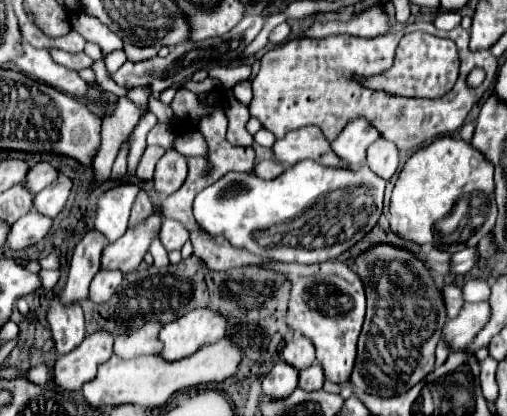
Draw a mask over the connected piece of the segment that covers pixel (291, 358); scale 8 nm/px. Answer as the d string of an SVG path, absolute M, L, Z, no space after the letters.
M295 336L281 352L281 358L293 366L295 370L303 370L307 366L311 366L315 362L315 348L311 346L311 342L307 342L307 338L303 336Z

